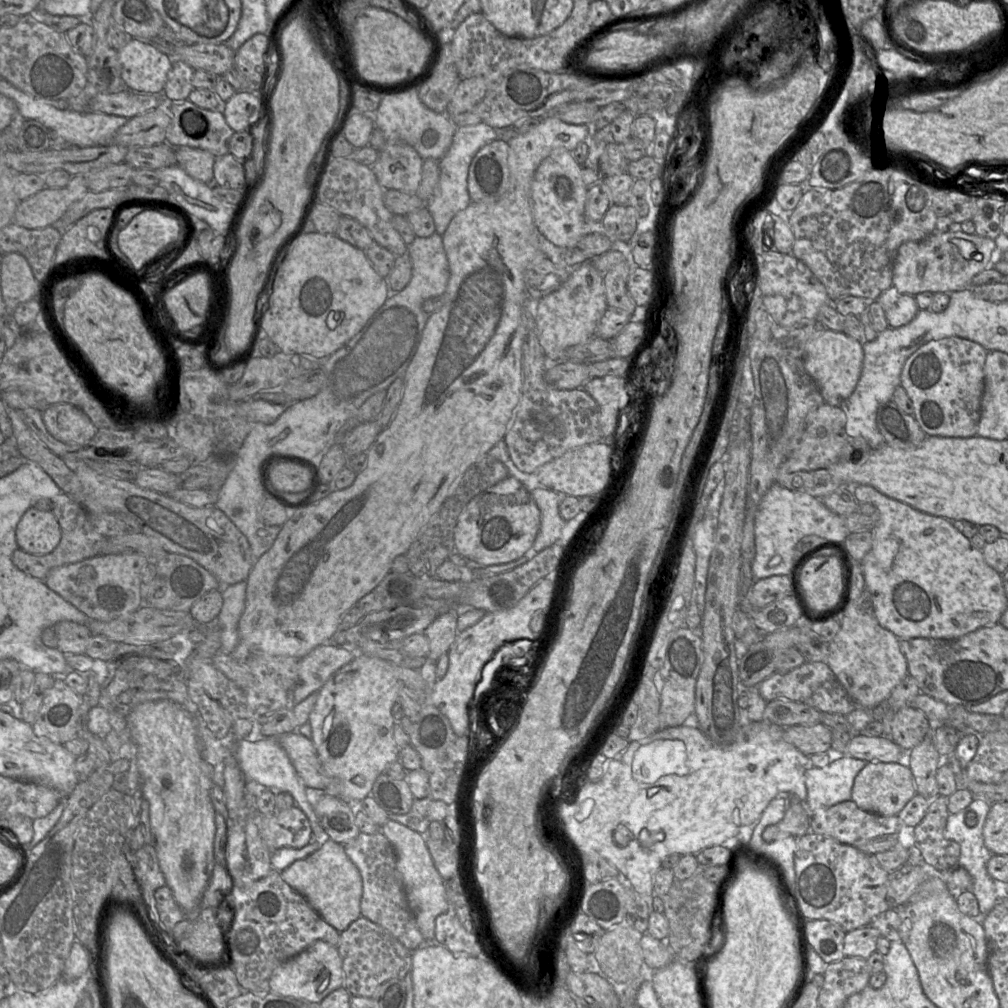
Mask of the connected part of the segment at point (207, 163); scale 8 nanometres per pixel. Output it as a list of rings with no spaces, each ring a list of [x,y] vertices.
[[[181,146],[175,148],[176,162],[192,178],[213,184],[215,156],[209,151]]]

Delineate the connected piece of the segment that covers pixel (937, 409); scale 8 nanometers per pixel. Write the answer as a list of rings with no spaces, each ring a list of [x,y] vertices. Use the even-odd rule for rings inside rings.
[[[948,337],[922,345],[907,358],[900,385],[913,403],[913,417],[927,436],[965,438],[977,435],[987,353],[976,342]]]

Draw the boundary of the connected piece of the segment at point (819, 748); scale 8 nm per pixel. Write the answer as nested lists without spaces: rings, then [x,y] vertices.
[[[821,722],[785,728],[783,739],[806,756],[826,753],[831,749],[832,730]]]

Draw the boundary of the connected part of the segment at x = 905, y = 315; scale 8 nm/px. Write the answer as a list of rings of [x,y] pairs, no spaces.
[[[894,286],[882,292],[876,301],[883,308],[891,328],[906,325],[920,310],[914,296],[901,293]]]

